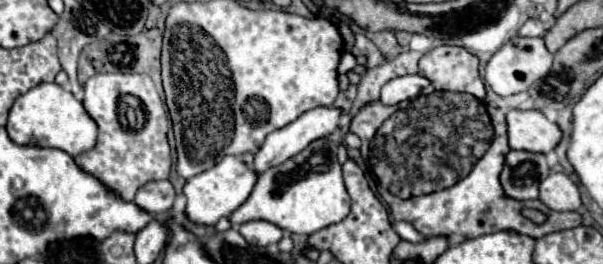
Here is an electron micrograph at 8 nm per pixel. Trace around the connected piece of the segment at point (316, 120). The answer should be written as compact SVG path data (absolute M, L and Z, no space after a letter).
M318 106L314 110L308 110L304 114L300 114L294 122L290 122L288 126L272 132L266 136L266 142L264 146L260 148L260 152L256 152L256 158L254 158L254 170L258 174L266 172L268 168L274 168L282 162L286 162L288 158L296 156L298 152L302 152L310 142L318 140L318 138L326 138L330 136L336 128L338 128L338 120L342 116L342 108L336 108L336 106Z

